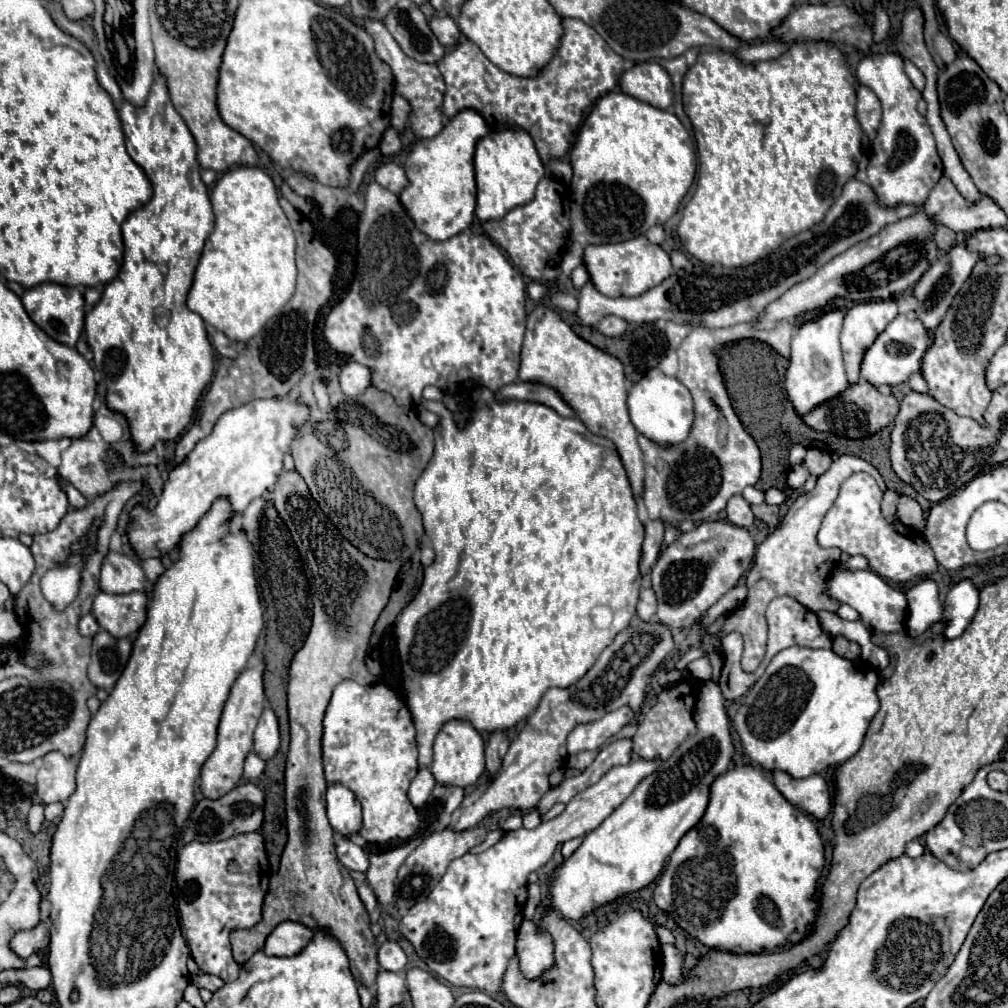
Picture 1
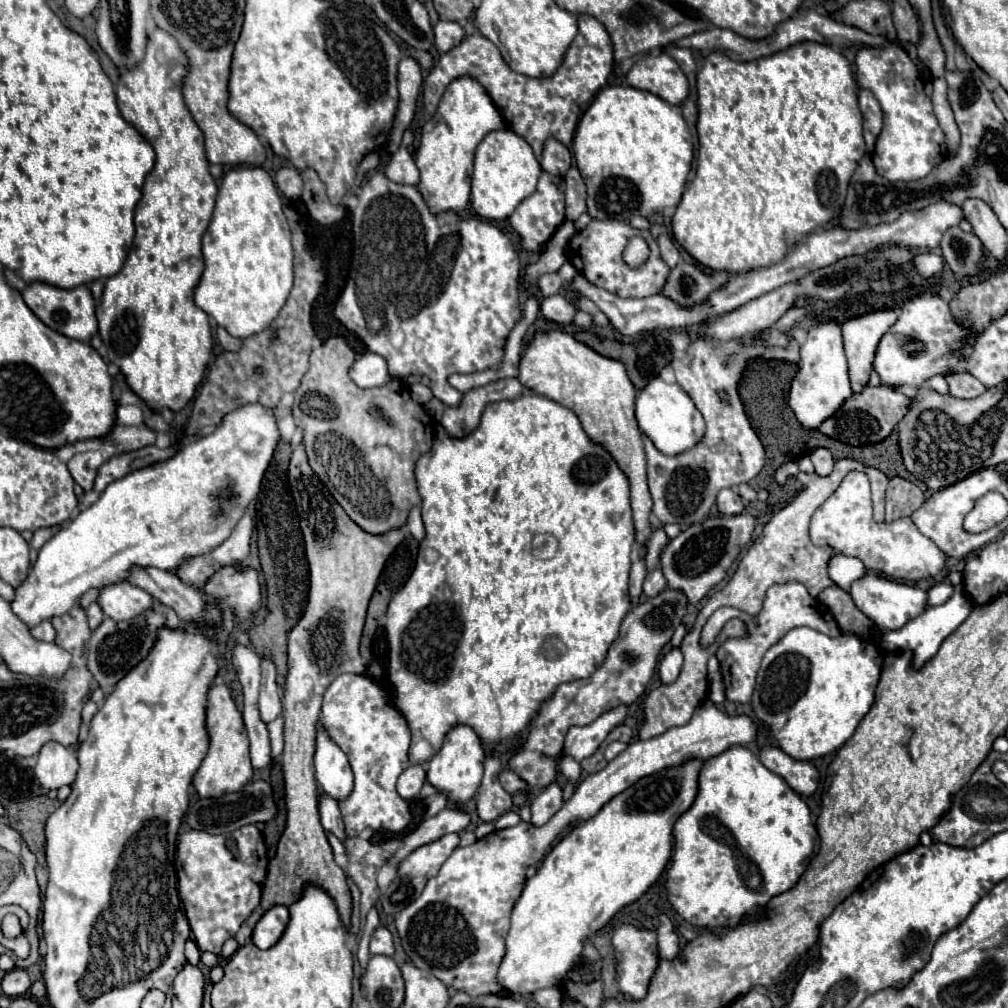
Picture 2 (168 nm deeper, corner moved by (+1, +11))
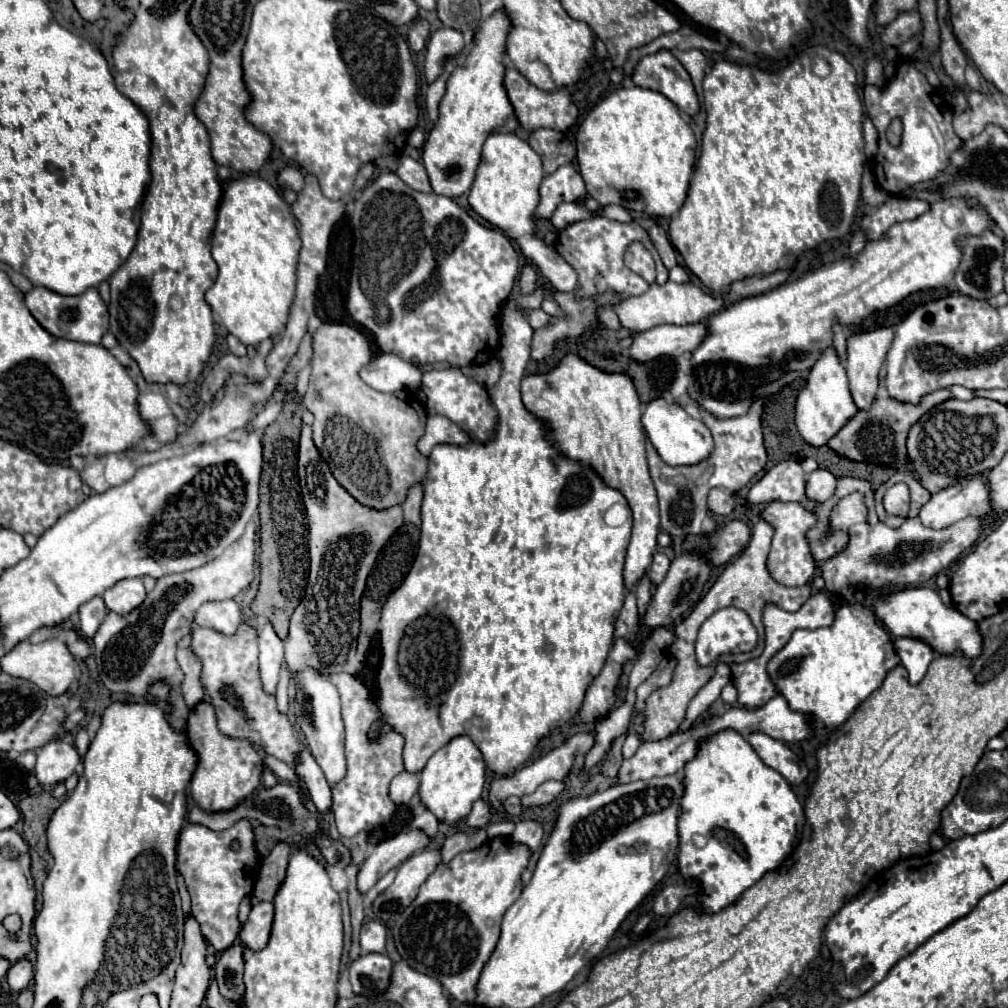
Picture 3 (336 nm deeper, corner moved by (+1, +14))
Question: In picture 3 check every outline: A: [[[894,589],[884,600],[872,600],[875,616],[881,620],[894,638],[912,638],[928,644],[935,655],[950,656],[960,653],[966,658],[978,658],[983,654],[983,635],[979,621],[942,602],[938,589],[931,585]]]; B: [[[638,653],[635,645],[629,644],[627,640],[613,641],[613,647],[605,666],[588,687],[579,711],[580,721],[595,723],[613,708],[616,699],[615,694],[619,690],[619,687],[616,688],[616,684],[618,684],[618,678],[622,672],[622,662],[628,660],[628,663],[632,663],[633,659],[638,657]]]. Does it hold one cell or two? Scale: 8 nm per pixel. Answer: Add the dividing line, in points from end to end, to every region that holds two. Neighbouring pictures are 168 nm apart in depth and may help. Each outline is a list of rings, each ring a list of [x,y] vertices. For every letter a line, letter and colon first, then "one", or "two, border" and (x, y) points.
A: one
B: one

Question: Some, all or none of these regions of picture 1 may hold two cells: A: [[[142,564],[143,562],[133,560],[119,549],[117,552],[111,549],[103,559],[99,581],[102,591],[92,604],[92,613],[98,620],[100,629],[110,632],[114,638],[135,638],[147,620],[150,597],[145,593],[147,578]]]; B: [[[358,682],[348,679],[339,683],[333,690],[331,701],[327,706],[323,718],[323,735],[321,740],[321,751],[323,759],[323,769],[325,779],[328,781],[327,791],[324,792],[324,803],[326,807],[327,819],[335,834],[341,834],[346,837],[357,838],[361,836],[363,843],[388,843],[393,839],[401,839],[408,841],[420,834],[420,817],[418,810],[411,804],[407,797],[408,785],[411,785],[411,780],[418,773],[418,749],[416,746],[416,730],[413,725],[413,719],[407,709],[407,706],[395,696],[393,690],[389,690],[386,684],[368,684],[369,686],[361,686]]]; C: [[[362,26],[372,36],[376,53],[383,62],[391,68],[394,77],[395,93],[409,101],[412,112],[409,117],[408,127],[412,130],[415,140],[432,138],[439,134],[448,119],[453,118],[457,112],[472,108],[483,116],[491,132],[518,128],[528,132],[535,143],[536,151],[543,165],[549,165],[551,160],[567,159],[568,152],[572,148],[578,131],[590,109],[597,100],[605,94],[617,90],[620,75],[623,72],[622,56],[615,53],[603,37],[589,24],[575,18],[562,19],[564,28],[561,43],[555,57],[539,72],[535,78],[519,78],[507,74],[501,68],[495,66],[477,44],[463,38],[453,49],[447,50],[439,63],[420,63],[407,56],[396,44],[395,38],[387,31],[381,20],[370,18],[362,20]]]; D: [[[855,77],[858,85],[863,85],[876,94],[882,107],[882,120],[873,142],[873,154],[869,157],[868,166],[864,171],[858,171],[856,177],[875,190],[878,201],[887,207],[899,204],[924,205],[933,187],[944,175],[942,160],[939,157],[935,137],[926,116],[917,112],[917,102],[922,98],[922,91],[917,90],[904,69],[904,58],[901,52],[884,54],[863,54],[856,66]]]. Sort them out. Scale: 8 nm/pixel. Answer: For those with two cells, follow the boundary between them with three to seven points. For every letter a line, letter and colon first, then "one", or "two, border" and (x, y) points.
A: two, border (102, 591), (107, 593), (126, 593), (136, 590), (144, 592)
B: two, border (328, 782), (336, 780), (343, 783), (359, 803), (361, 820), (355, 837)
C: two, border (437, 63), (438, 71), (445, 85), (439, 108), (445, 121)
D: one

